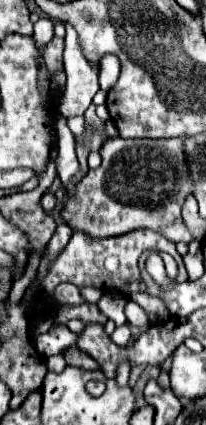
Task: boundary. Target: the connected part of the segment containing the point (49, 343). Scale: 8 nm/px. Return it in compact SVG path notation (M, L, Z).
M54 328L44 334L38 334L34 338L34 344L36 344L36 350L40 352L40 356L46 358L52 354L60 354L66 346L76 344L76 340L78 340L78 334L70 332L68 328Z

